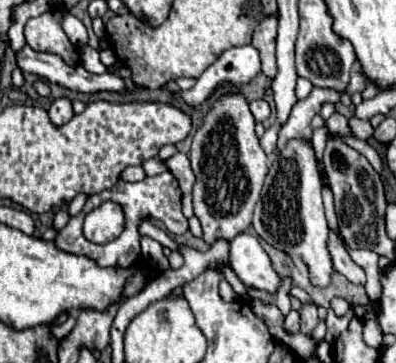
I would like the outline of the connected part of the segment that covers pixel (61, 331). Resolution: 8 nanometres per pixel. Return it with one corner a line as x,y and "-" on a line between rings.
69,311
69,319
63,325
53,325
51,327
51,333
57,339
63,339
65,335
69,335
69,331
73,331
73,327
77,325
77,315
79,315
79,311

